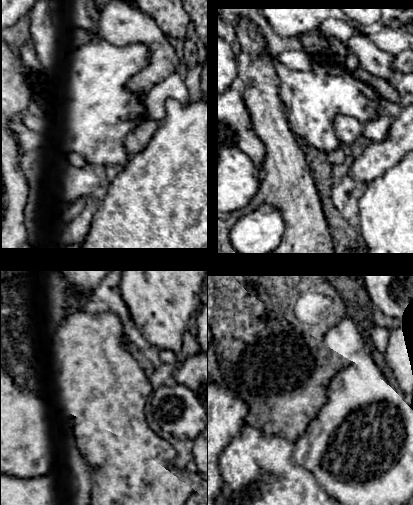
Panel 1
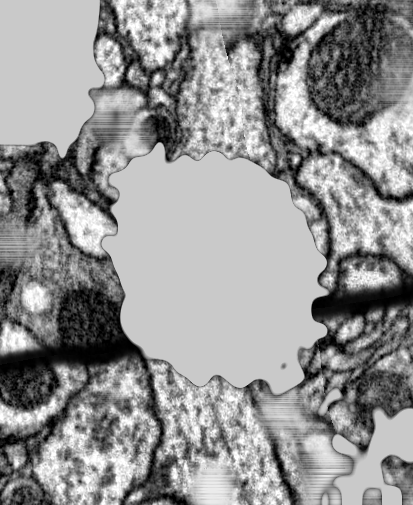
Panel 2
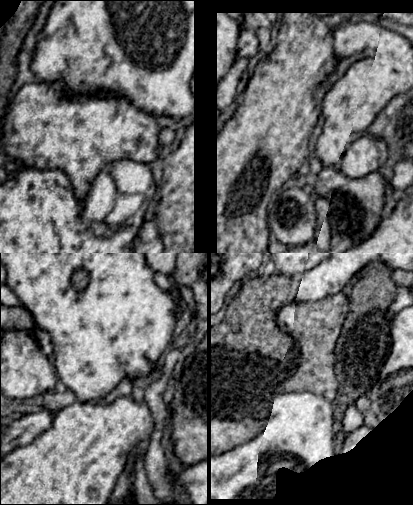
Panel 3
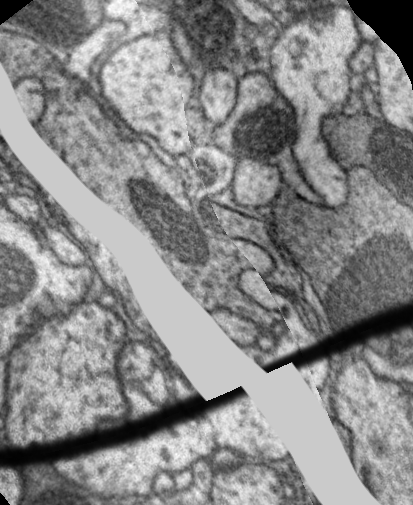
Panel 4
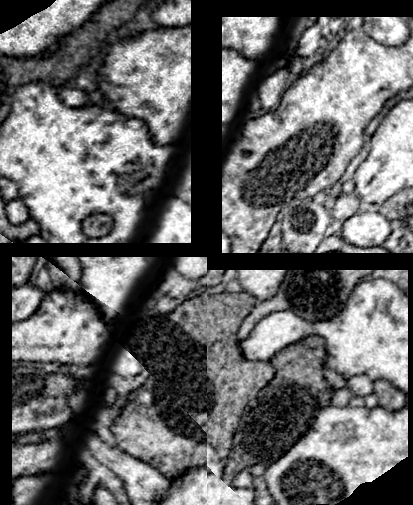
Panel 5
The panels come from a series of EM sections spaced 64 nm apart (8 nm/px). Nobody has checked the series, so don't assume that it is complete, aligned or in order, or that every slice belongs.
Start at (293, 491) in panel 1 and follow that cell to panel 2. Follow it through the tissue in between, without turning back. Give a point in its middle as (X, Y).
(105, 443)

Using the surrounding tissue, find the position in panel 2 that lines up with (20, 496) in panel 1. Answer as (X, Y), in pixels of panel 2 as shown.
(407, 224)

